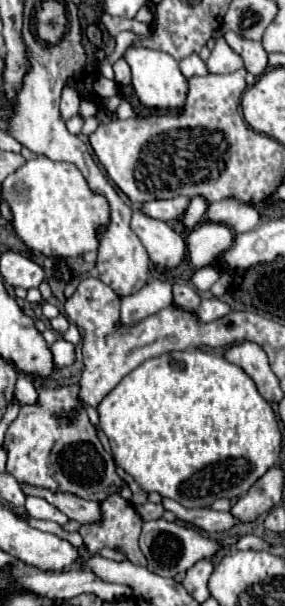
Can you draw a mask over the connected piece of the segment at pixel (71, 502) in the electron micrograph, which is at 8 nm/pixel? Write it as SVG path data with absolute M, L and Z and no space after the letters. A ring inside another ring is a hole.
M21 484L21 490L25 496L41 496L55 508L59 508L67 518L77 520L79 524L97 522L101 518L99 504L93 504L91 500L81 500L79 496L69 496L67 492L53 492L49 488L33 488L31 484Z

